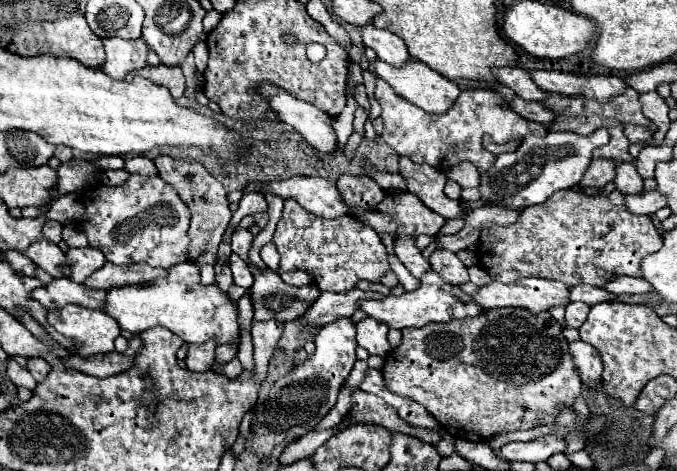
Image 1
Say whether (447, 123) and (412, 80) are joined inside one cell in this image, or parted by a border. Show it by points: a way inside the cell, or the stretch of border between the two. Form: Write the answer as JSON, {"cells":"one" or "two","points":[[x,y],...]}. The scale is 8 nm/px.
{"cells":"two","points":[[377,77],[385,80],[400,96],[403,96],[414,106],[423,108],[426,112],[439,115],[450,111],[450,108],[456,103],[461,92]]}

